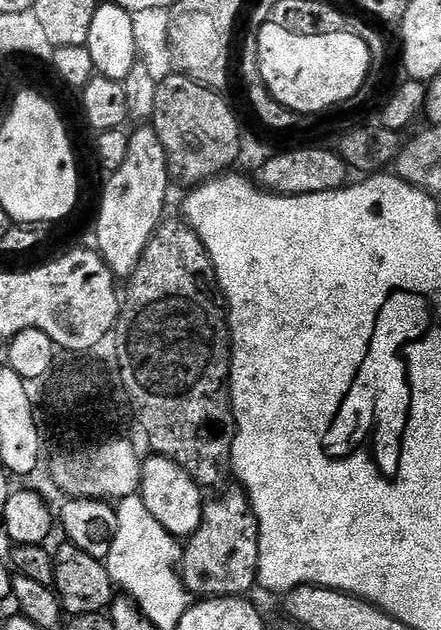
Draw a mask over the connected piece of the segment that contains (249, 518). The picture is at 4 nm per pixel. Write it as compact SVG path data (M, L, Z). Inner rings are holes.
M225 490L223 493L220 493L220 494L225 493L225 495L220 495L220 496L217 497L217 499L209 498L207 500L207 502L205 502L204 512L202 513L202 521L198 525L198 529L194 532L194 534L188 536L188 538L186 540L186 546L183 548L182 576L183 576L184 586L186 586L188 591L191 592L191 594L193 596L196 596L196 597L211 597L211 598L214 598L214 599L225 599L227 595L234 595L234 596L237 596L237 597L244 597L244 596L247 596L249 594L248 590L250 590L251 587L253 589L253 588L255 588L257 586L258 568L260 566L260 540L262 538L262 519L261 519L261 516L257 515L254 508L252 508L252 500L248 498L247 494L245 494L245 492L243 490L228 491L228 492L227 491L228 490Z

